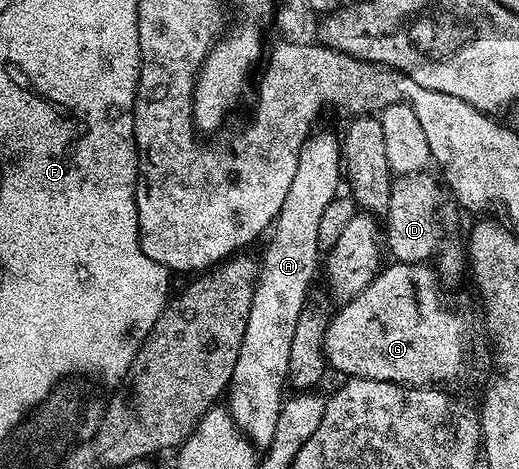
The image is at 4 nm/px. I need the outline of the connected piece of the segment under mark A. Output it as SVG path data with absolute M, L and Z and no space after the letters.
M313 132L298 155L298 171L294 171L294 183L290 183L286 203L282 203L280 216L271 226L272 238L269 239L268 246L264 249L264 258L262 256L259 258L254 299L246 321L246 335L242 341L242 351L238 353L238 363L234 367L232 376L230 412L236 424L244 430L248 440L257 447L267 447L274 437L280 406L286 397L290 347L294 338L294 329L298 324L299 316L309 304L307 302L308 288L311 287L316 273L318 277L318 270L322 265L322 250L318 247L318 222L322 219L322 211L326 211L326 206L342 189L341 138L337 134L335 137L332 133L320 132Z

